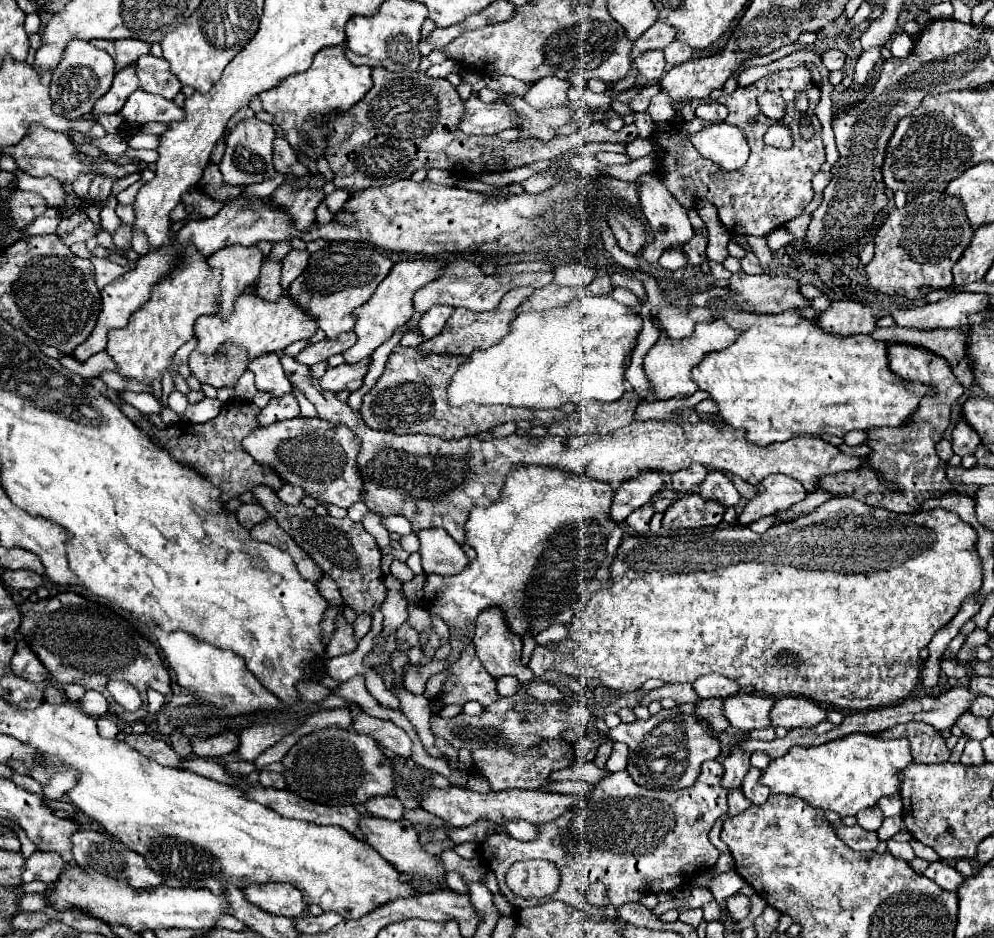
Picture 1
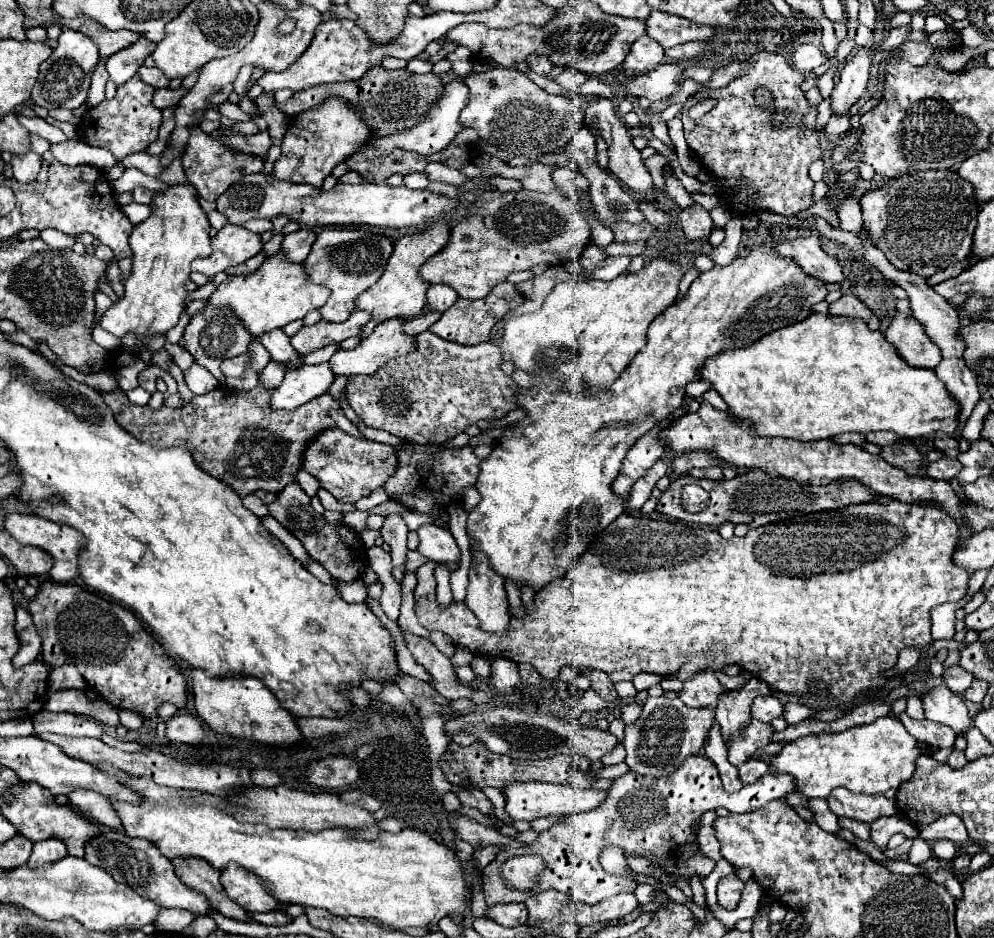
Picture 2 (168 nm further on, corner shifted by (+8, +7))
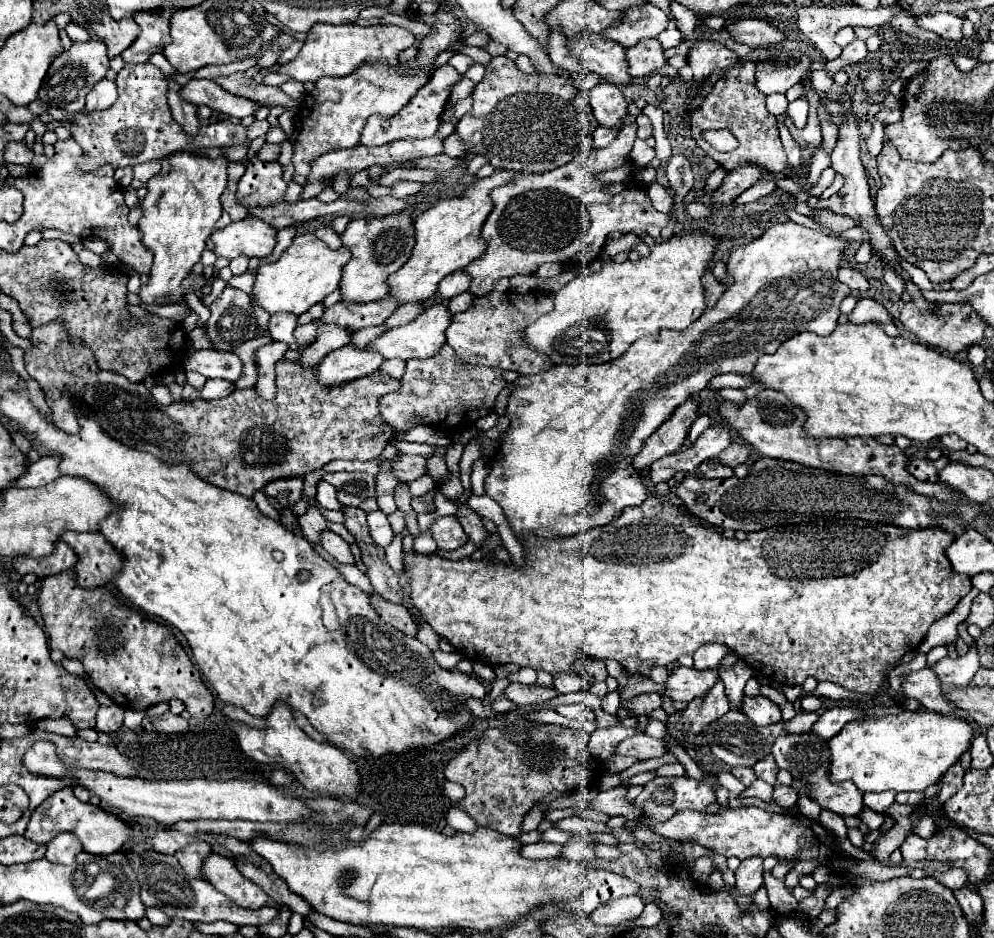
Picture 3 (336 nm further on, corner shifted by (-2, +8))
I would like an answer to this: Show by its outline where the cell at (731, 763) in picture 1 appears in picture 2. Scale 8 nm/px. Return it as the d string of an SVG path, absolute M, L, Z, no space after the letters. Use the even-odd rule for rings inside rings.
M751 678L745 684L745 688L733 690L733 692L723 692L723 696L719 696L717 722L721 726L723 738L729 738L733 732L737 732L745 724L749 724L751 704L757 696L763 696L763 694L771 694L771 688L763 680Z

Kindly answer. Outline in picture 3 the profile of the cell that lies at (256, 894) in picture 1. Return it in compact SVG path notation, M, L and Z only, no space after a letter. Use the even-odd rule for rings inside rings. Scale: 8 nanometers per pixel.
M211 855L211 859L205 861L203 875L219 893L227 895L239 907L259 909L271 901L269 895L259 885L249 881L231 859L221 859L221 855Z

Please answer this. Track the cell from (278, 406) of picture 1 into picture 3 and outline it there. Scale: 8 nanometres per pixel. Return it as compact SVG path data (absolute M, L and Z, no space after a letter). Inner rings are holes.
M345 345L337 351L331 351L317 367L315 367L315 381L321 387L337 387L343 383L349 383L353 379L371 375L379 369L383 363L381 355L355 349L351 345Z

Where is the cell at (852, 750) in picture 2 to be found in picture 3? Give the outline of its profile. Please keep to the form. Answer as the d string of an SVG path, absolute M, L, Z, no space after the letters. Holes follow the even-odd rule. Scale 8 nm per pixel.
M905 711L901 715L885 717L867 717L867 721L853 721L843 727L839 735L829 739L829 781L853 781L861 793L879 793L879 791L925 791L929 785L937 783L941 775L959 761L963 751L969 749L973 729L969 723L957 715L937 715L929 711Z

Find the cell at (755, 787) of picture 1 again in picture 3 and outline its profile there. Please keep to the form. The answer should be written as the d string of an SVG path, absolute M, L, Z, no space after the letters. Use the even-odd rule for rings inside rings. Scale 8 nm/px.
M767 755L765 759L761 759L761 761L757 761L757 763L753 765L753 771L755 771L757 779L763 779L765 783L775 785L775 777L777 777L779 767L775 765L775 759L773 759L771 755Z

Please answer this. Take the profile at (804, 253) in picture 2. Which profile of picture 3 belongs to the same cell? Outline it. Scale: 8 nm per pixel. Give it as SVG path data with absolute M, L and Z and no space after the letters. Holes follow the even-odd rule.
M847 267L839 269L839 281L843 281L845 285L849 285L851 289L859 289L861 293L869 289L867 279L859 271L855 271L855 269L847 269Z

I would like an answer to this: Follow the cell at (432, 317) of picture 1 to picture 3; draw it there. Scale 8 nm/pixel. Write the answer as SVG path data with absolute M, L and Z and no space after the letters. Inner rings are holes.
M455 271L449 273L441 283L439 283L439 295L449 301L461 293L465 293L469 289L469 275L465 275L463 271Z

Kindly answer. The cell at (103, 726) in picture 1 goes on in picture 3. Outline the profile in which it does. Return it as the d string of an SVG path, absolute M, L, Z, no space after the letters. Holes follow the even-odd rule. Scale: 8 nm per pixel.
M43 719L43 721L37 721L35 727L51 731L51 733L59 733L59 735L77 733L77 727L73 723L69 723L69 719Z

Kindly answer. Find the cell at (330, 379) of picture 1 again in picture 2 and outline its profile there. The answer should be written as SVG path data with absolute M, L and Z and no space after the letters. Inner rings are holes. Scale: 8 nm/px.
M391 318L383 324L379 324L357 348L353 350L337 350L333 354L331 362L331 370L335 374L343 374L343 376L353 376L353 374L375 374L387 360L391 358L399 358L405 354L411 354L415 350L415 336L409 336L403 332L403 318Z

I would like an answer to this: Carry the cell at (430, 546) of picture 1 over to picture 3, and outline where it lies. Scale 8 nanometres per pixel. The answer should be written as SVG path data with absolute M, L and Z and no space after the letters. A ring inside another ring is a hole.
M439 517L431 525L431 535L439 549L459 549L467 543L467 535L457 517Z

